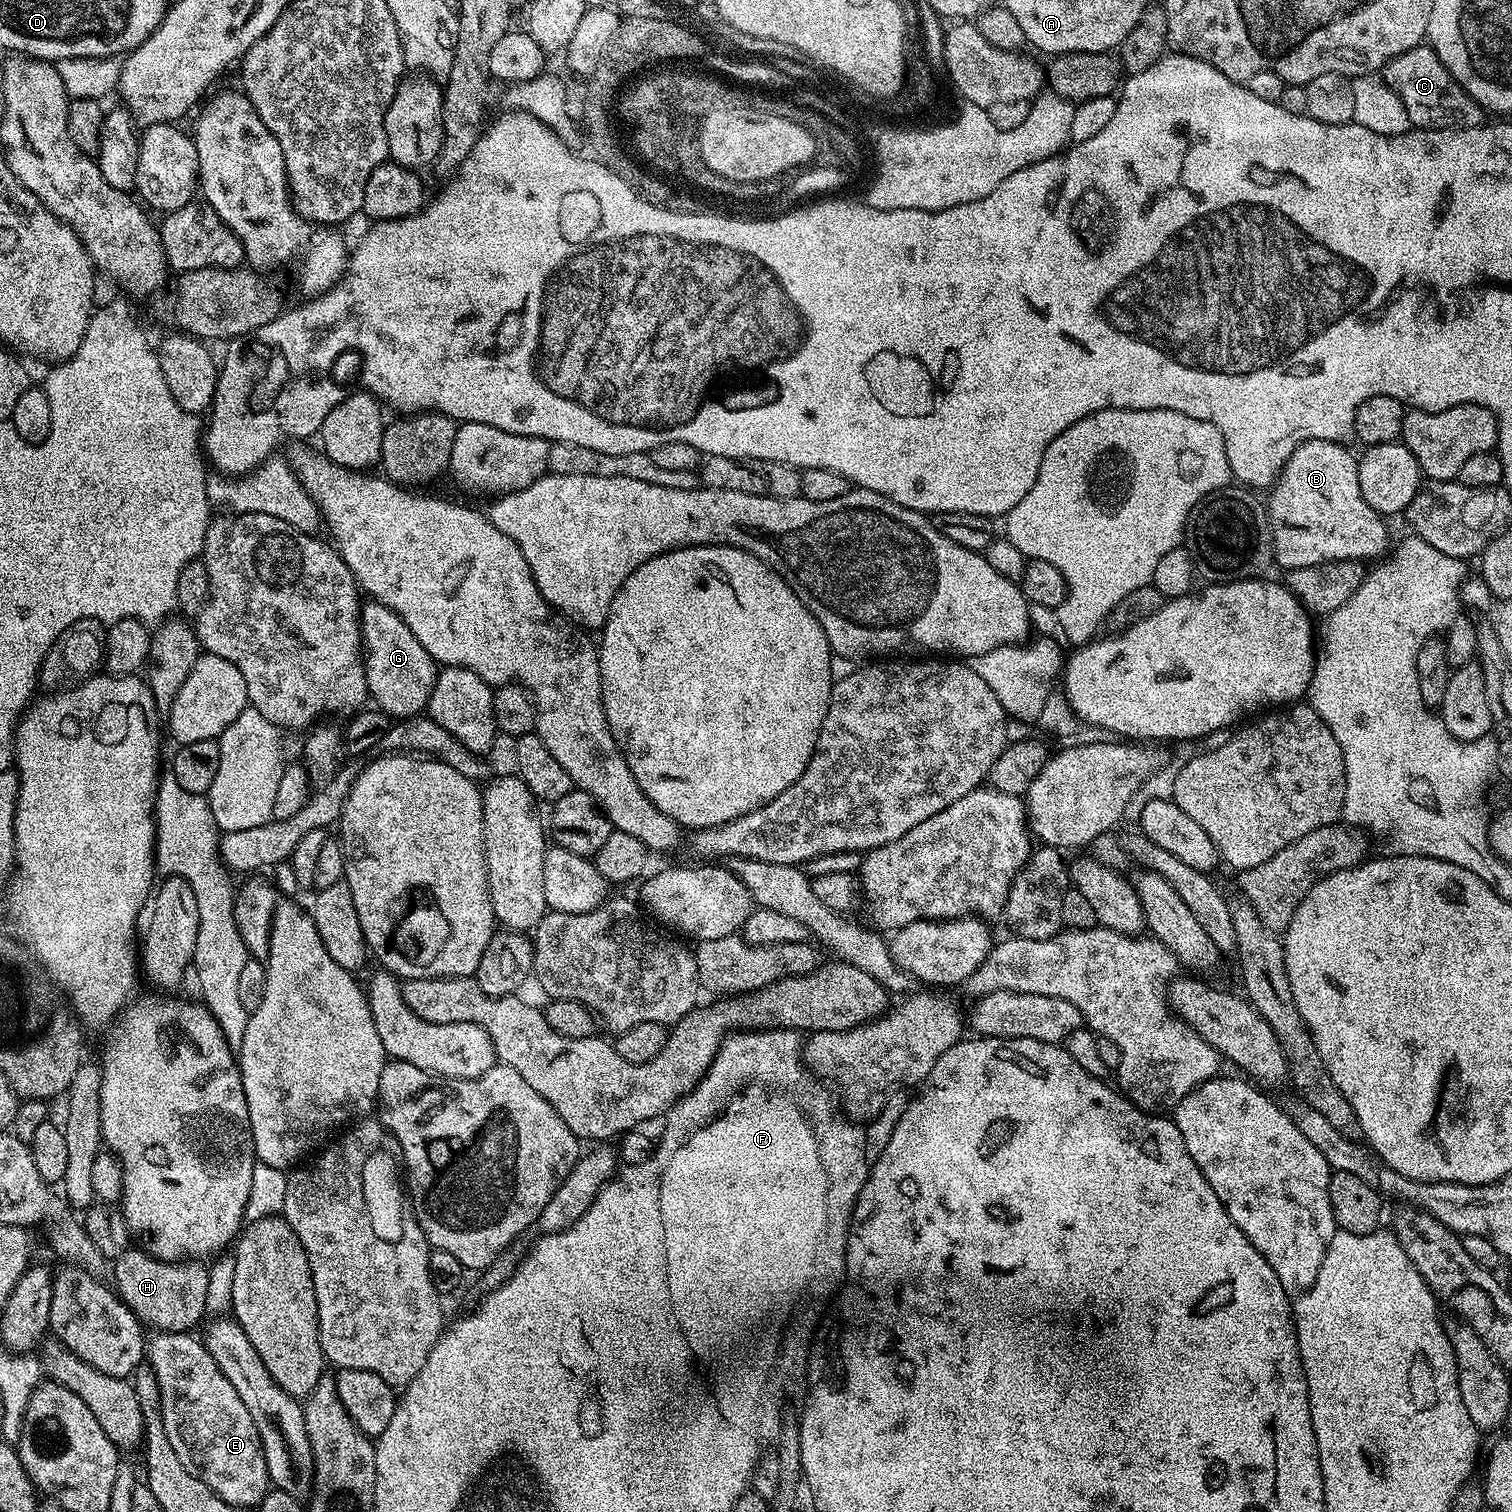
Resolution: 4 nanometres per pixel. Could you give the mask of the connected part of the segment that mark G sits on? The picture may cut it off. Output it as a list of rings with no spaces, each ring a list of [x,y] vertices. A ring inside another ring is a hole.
[[[368,602],[360,610],[360,634],[364,646],[364,669],[368,683],[368,695],[374,701],[375,707],[393,718],[407,718],[421,715],[428,707],[428,699],[436,685],[438,665],[430,654],[426,654],[426,646],[410,634],[410,626],[394,610],[384,604]]]

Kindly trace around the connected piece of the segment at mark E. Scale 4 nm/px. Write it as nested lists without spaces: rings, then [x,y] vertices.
[[[153,1331],[146,1340],[146,1364],[152,1367],[154,1375],[160,1379],[160,1393],[158,1399],[160,1402],[160,1413],[163,1416],[162,1430],[168,1435],[166,1444],[174,1450],[174,1454],[178,1454],[178,1462],[182,1462],[182,1466],[187,1472],[192,1472],[195,1476],[200,1477],[200,1481],[209,1488],[216,1496],[220,1496],[227,1504],[238,1506],[241,1510],[248,1510],[248,1507],[259,1505],[260,1499],[270,1491],[270,1481],[268,1479],[268,1471],[266,1470],[266,1458],[260,1449],[260,1435],[254,1426],[254,1422],[250,1418],[250,1410],[246,1410],[246,1402],[242,1402],[242,1398],[238,1398],[234,1386],[230,1386],[230,1381],[226,1379],[226,1374],[222,1374],[222,1370],[218,1370],[218,1362],[214,1362],[214,1358],[210,1358],[210,1352],[206,1350],[203,1339],[199,1335],[189,1332],[161,1332]]]

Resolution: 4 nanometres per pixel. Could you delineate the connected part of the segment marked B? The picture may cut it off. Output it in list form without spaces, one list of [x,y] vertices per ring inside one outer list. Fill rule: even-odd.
[[[1335,440],[1299,444],[1272,485],[1272,497],[1266,500],[1268,525],[1272,527],[1274,560],[1282,569],[1318,566],[1331,560],[1376,562],[1389,551],[1385,517],[1362,498],[1357,457],[1344,448]]]

